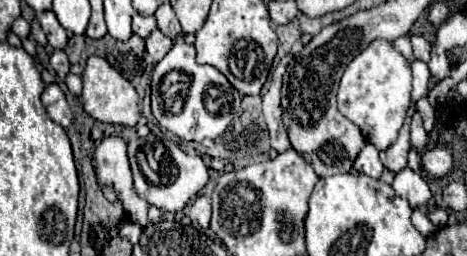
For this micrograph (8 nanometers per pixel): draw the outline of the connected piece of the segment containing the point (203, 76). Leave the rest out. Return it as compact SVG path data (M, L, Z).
M179 40L155 66L151 82L151 108L155 120L185 142L219 138L241 110L241 94L213 66L195 62L195 46Z

